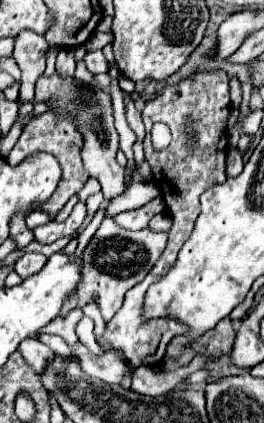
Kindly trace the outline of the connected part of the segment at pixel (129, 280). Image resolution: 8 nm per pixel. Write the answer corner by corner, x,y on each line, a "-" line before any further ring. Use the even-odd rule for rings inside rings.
104,218
82,254
82,286
78,286
78,290
66,300
66,306
62,306
62,316
66,316
72,308
82,308
88,302
96,302
104,320
110,320
120,310
124,294
142,282
142,278
152,270
166,248
166,240
166,232
154,232
150,228
132,232
116,226
112,218

